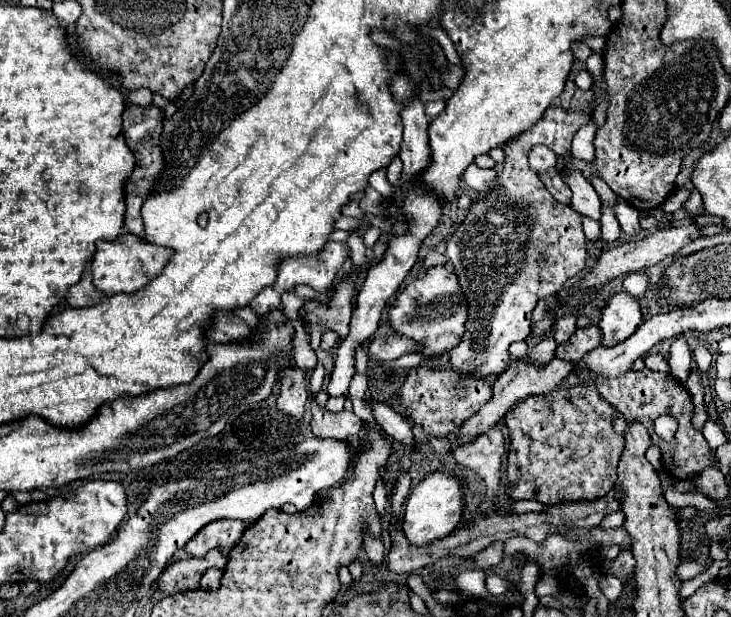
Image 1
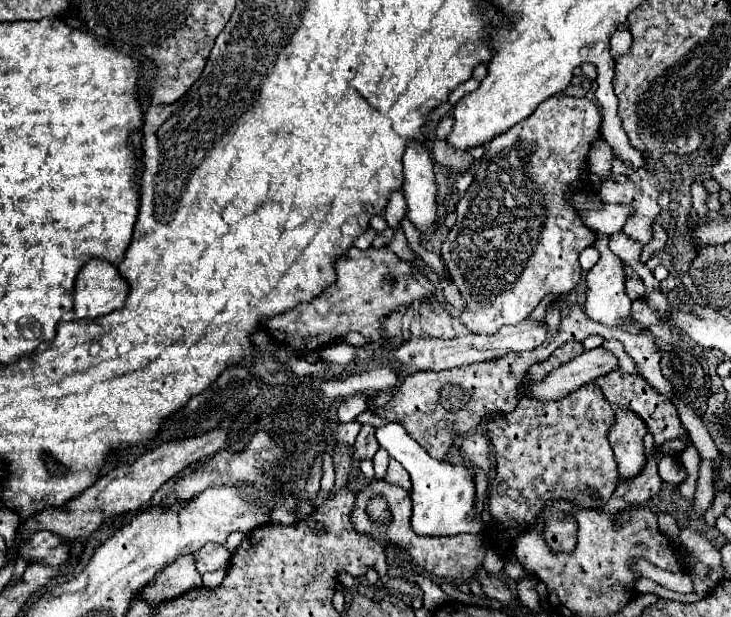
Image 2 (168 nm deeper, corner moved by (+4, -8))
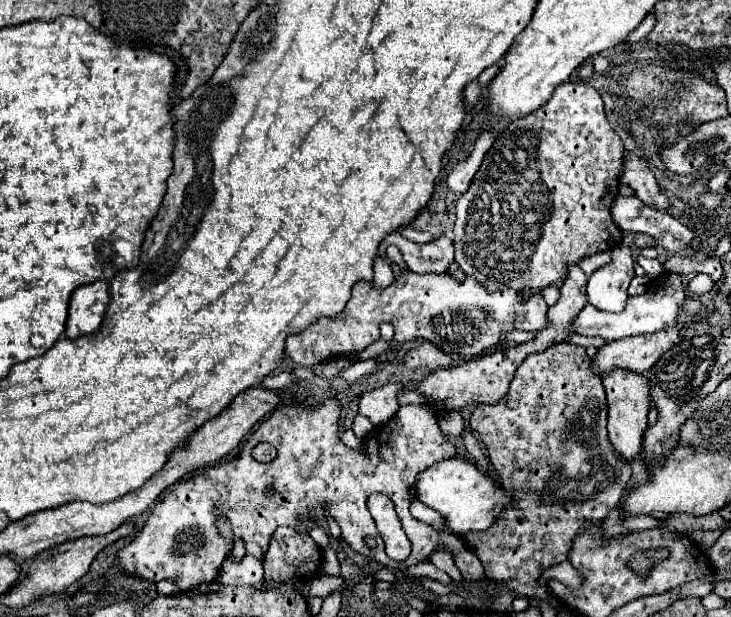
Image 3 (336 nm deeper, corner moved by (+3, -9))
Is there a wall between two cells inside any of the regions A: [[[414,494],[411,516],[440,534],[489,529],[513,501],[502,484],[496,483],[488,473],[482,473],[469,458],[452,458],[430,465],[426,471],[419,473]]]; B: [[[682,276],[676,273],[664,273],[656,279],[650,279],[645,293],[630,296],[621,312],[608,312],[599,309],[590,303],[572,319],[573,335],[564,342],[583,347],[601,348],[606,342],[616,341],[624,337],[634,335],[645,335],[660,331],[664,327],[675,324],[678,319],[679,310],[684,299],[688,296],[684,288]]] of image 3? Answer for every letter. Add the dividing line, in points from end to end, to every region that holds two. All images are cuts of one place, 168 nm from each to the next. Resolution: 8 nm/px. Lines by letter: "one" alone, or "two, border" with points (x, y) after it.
A: two, border (415, 498), (436, 510), (444, 519), (445, 526), (449, 530)
B: two, border (574, 334), (600, 337), (605, 342)

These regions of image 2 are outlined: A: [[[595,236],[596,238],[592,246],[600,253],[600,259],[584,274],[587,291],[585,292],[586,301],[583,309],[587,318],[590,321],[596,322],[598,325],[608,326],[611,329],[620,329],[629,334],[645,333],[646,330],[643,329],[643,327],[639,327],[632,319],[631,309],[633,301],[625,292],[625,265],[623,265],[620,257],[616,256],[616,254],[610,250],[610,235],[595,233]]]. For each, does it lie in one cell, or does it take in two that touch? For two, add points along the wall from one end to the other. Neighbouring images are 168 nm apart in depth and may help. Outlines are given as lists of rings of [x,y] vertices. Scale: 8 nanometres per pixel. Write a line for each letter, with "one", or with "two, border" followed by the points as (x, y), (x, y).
A: one

